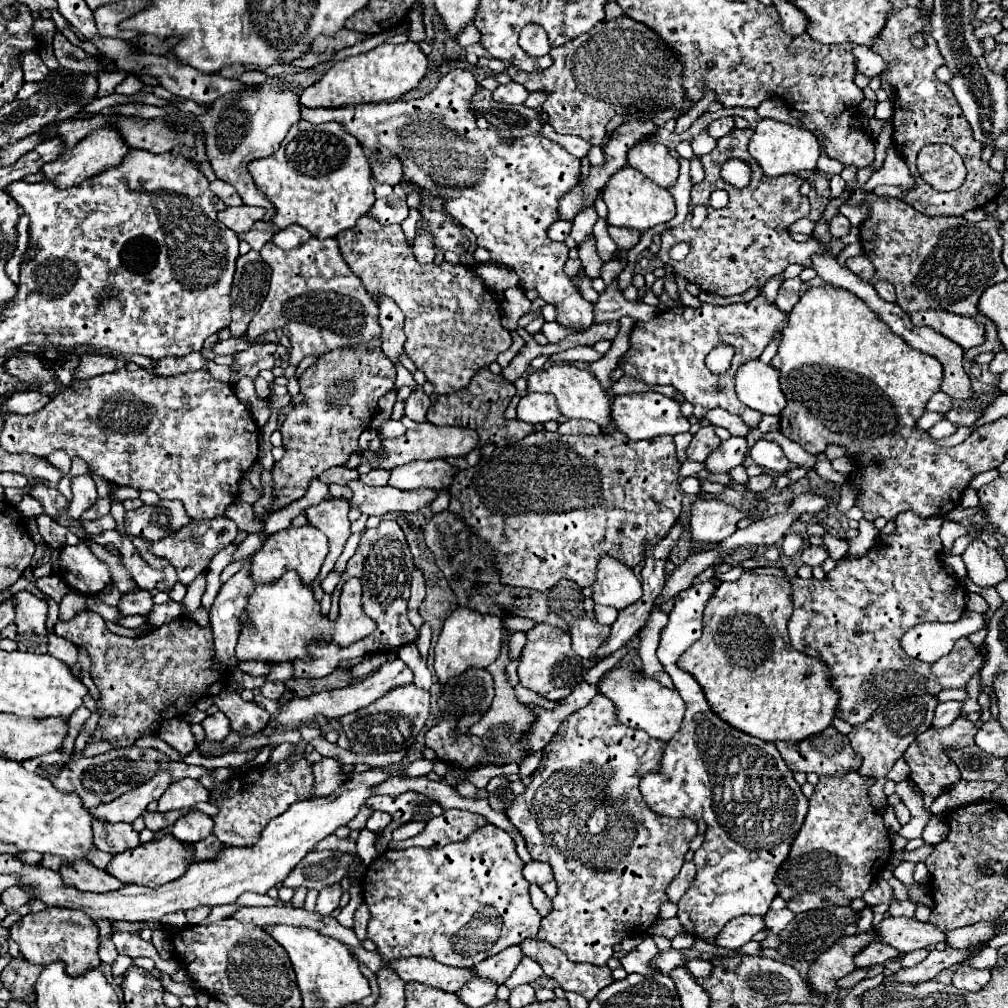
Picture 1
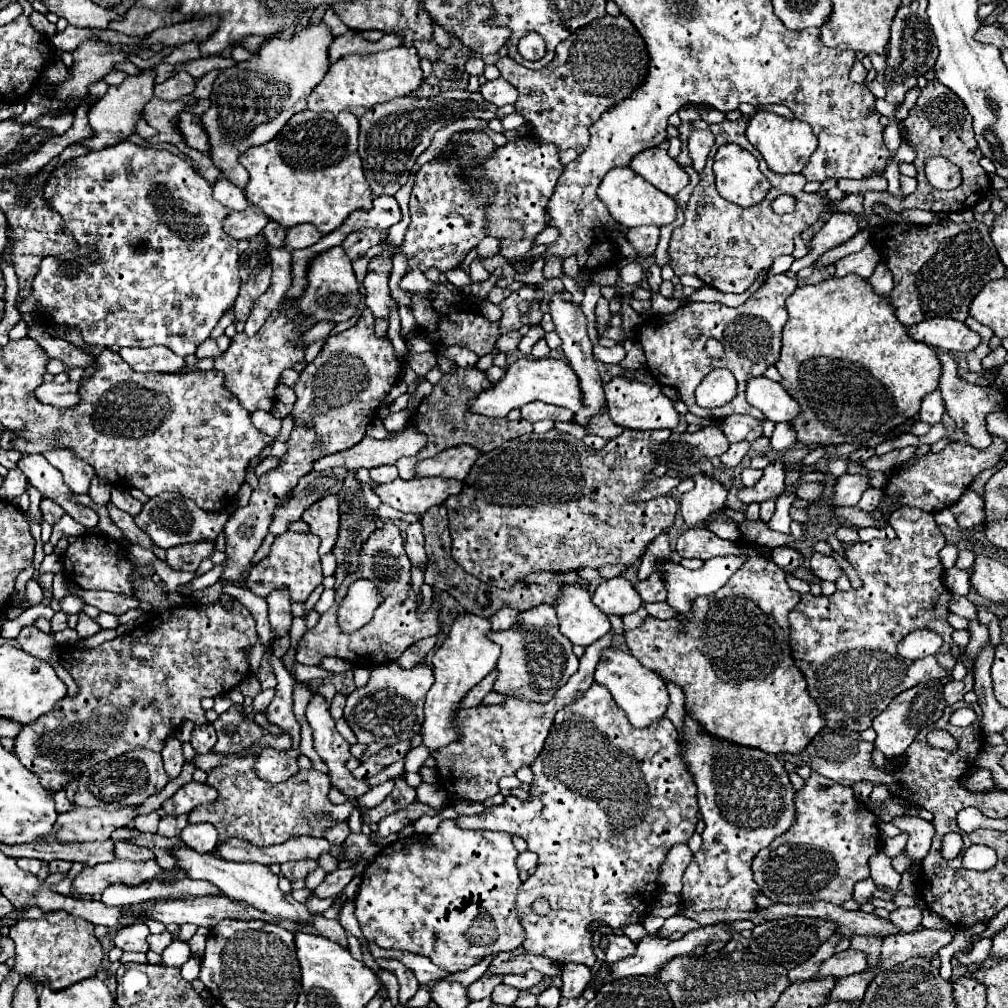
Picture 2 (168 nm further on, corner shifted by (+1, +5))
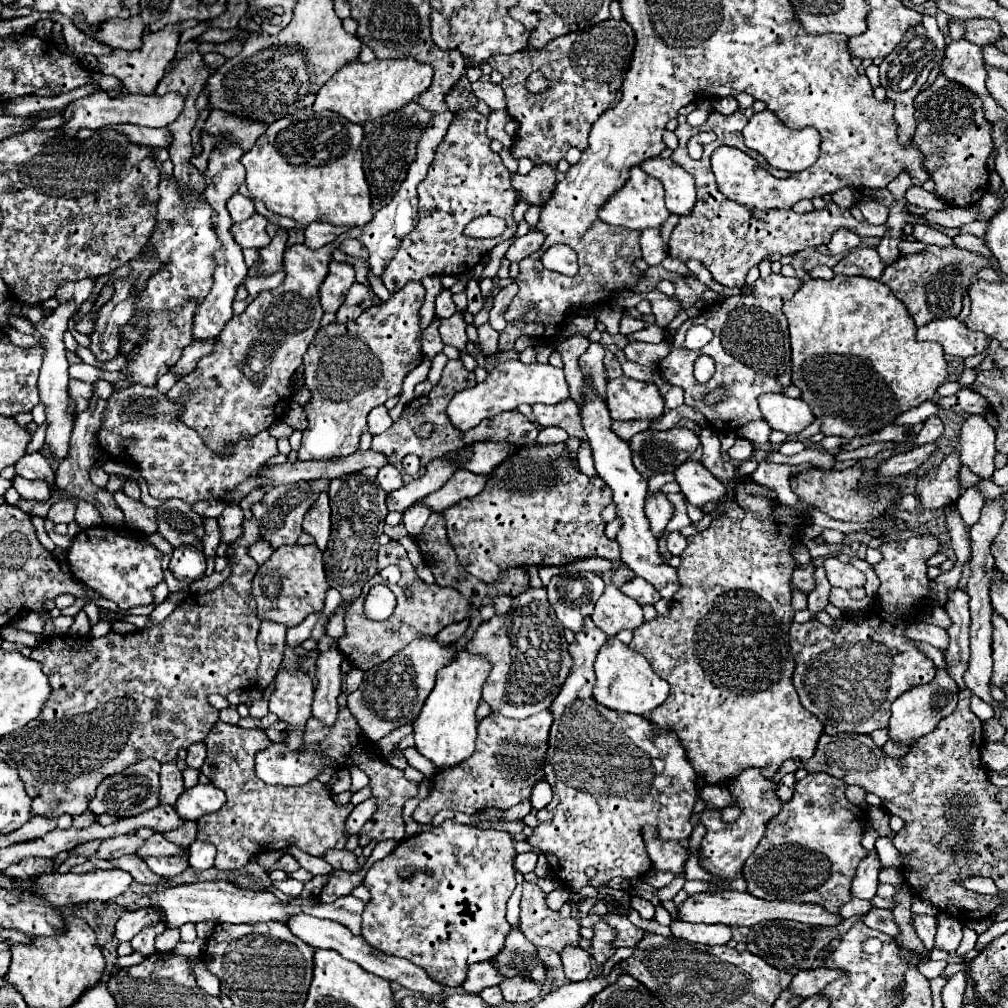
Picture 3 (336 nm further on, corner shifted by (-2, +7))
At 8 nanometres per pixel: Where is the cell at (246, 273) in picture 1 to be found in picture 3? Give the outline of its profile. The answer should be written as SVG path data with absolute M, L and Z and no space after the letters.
M280 228L272 242L258 250L260 254L260 262L254 264L252 268L248 268L248 276L270 276L278 270L282 270L282 256L284 256L284 250L286 250L286 240L288 240L288 234L284 228Z

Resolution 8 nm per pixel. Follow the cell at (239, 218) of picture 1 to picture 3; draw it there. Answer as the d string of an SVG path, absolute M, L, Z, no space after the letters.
M254 212L254 216L250 216L250 220L244 220L242 224L232 224L230 232L242 248L264 248L270 244L266 226L268 226L268 220L262 214Z

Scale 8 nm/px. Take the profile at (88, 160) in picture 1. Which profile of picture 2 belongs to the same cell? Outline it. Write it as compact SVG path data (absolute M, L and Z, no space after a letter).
M141 70L137 76L127 76L123 84L109 86L107 94L95 102L95 106L89 110L89 124L93 128L93 136L89 140L83 140L81 144L91 150L101 150L111 144L119 144L127 136L135 132L135 124L141 118L141 112L145 104L153 98L153 86L155 86L155 70Z

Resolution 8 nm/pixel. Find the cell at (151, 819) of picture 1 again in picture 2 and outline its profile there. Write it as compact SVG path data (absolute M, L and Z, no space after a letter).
M181 814L179 818L165 816L165 818L161 818L161 822L159 822L159 830L157 830L157 834L167 836L167 838L171 838L171 836L179 836L181 830L183 830L185 826L187 826L187 816L185 816L185 814Z

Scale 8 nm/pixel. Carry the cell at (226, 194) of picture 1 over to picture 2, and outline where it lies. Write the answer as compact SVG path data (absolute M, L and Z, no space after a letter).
M219 180L213 186L213 198L217 202L221 202L227 210L245 210L249 206L245 194L241 188L237 188L233 182L229 180Z

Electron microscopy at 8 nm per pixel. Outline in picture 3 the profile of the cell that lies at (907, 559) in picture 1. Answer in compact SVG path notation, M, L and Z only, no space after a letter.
M930 532L924 536L912 536L908 540L884 542L880 546L880 552L884 556L882 562L872 566L876 576L880 578L880 588L874 598L876 606L868 616L864 616L862 620L850 620L846 616L834 618L836 628L824 626L818 620L810 620L804 624L792 622L790 650L796 662L796 670L792 678L794 686L802 706L824 724L824 732L828 732L830 736L836 736L840 732L870 734L878 728L886 728L892 702L906 690L918 684L928 684L934 678L936 674L934 662L924 652L920 652L910 638L906 638L906 624L910 612L920 612L922 606L926 606L928 592L930 592L926 560L938 550L940 550L940 540Z

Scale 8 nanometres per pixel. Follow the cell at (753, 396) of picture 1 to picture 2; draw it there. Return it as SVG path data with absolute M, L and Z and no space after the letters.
M765 376L751 378L745 394L747 394L747 402L759 408L765 420L771 420L773 424L791 422L801 414L799 402L795 402L795 398L789 396L781 384L771 382Z

